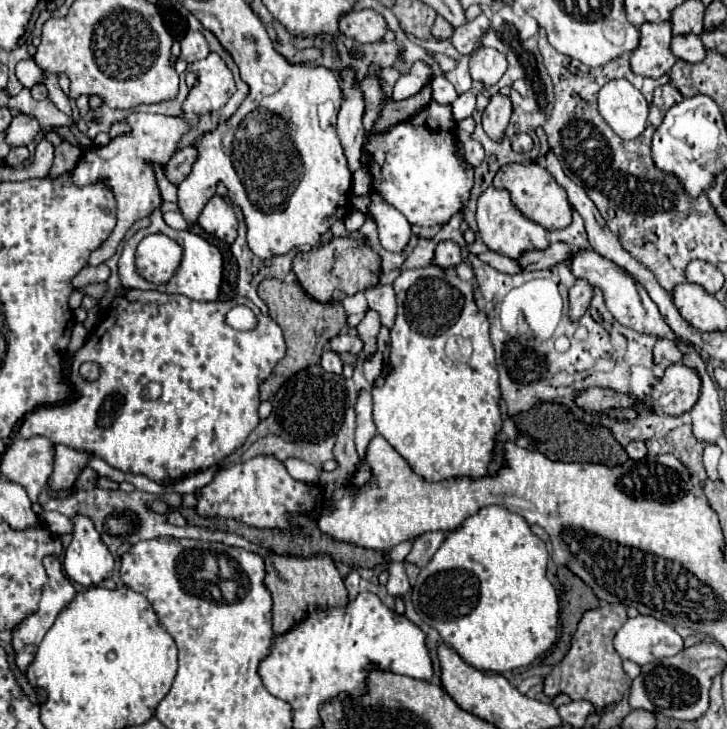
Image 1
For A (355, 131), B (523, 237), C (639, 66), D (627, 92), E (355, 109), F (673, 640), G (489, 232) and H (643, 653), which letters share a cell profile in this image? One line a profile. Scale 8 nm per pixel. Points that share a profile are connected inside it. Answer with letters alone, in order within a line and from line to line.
A E
B G
C
D
F H

